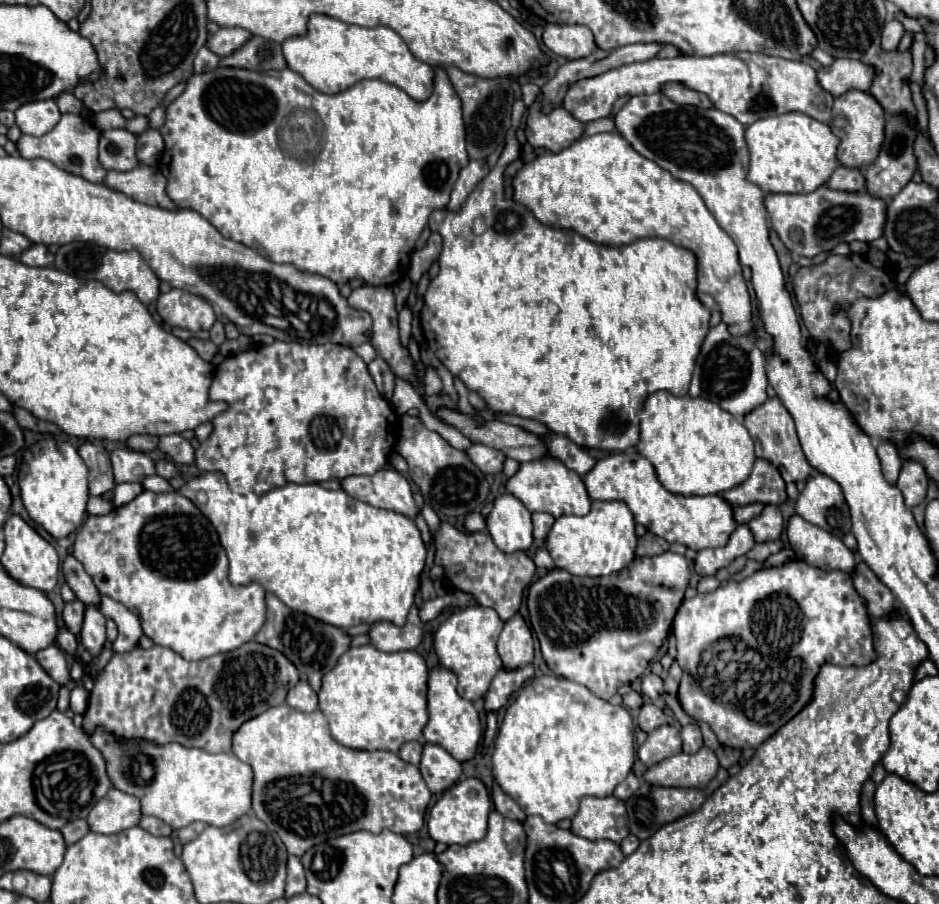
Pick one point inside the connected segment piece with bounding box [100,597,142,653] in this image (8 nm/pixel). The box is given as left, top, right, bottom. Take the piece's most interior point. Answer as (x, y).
(129, 631)

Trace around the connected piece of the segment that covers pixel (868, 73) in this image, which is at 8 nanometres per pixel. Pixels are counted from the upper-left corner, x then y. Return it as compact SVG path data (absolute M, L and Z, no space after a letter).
M836 59L830 67L822 67L818 71L820 85L834 97L840 97L848 89L868 91L874 77L876 69L858 59Z

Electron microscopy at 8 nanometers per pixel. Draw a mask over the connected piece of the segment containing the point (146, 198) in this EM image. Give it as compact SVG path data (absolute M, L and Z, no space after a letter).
M138 165L132 171L108 171L104 185L140 203L158 205L164 209L176 209L176 205L166 195L164 175L152 167Z

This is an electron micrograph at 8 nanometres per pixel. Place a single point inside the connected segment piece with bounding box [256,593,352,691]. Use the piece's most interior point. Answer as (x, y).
(313, 646)

